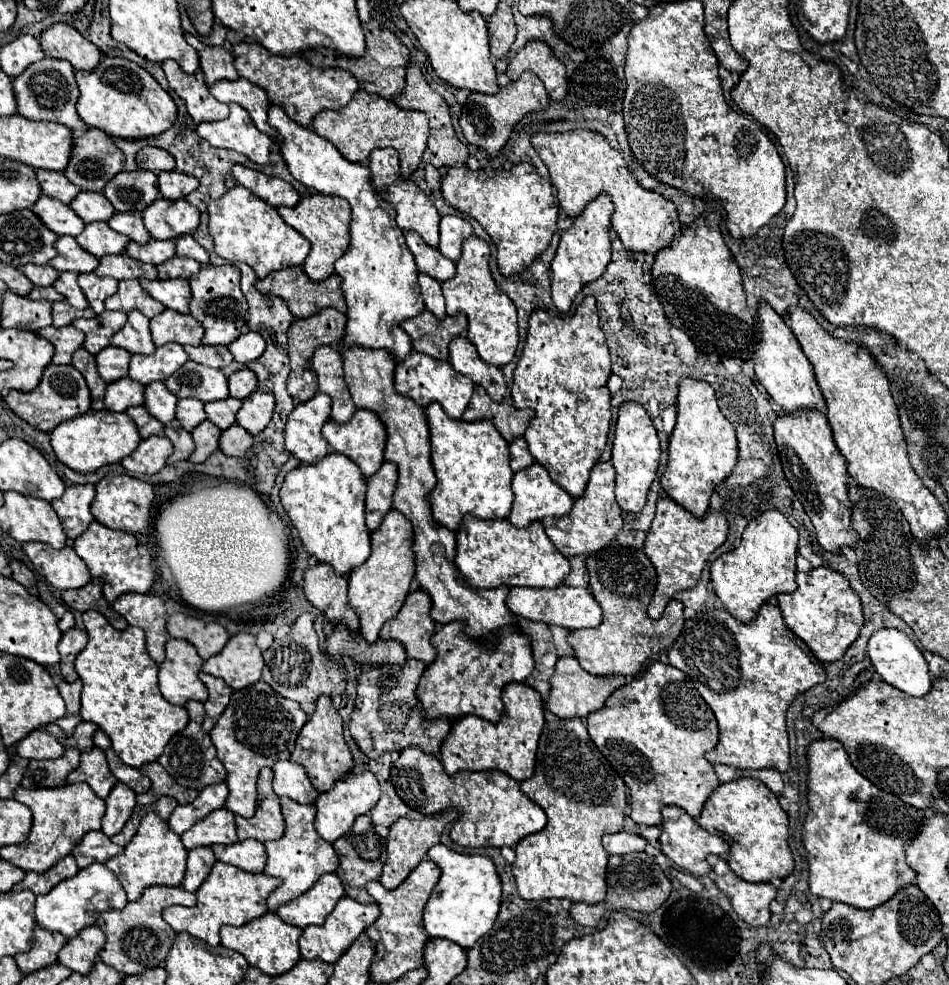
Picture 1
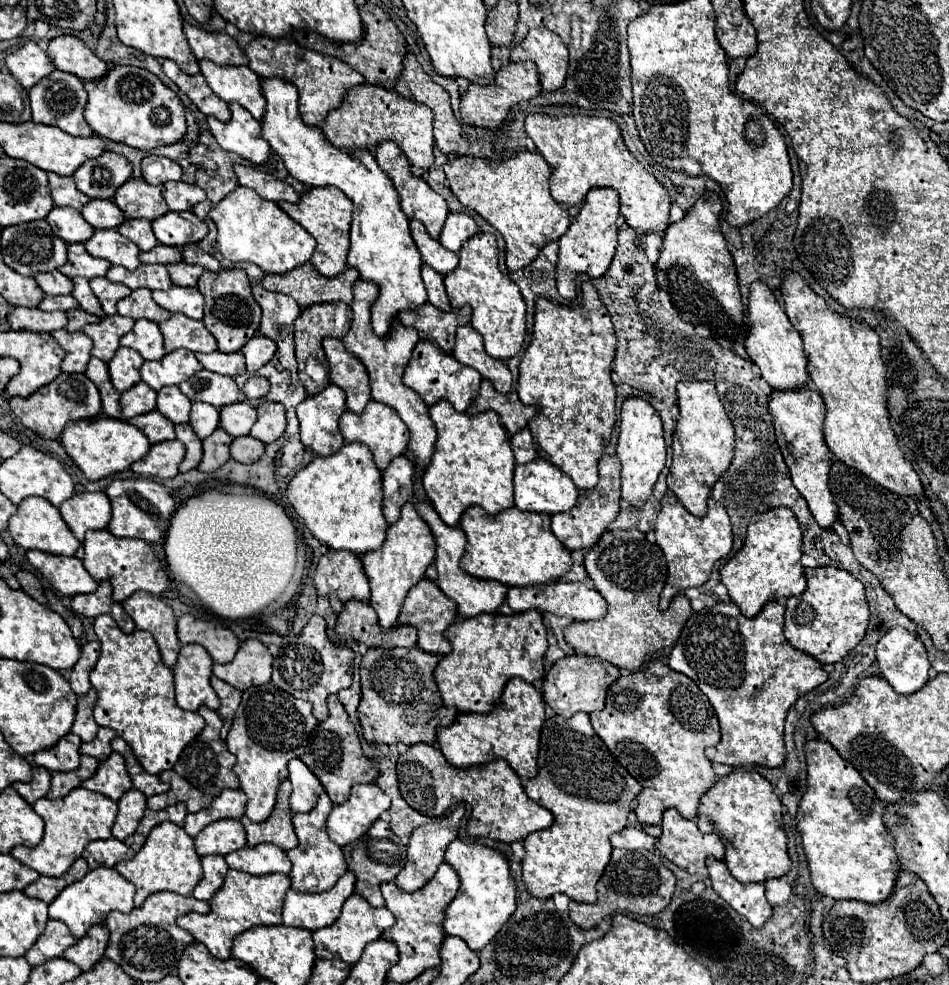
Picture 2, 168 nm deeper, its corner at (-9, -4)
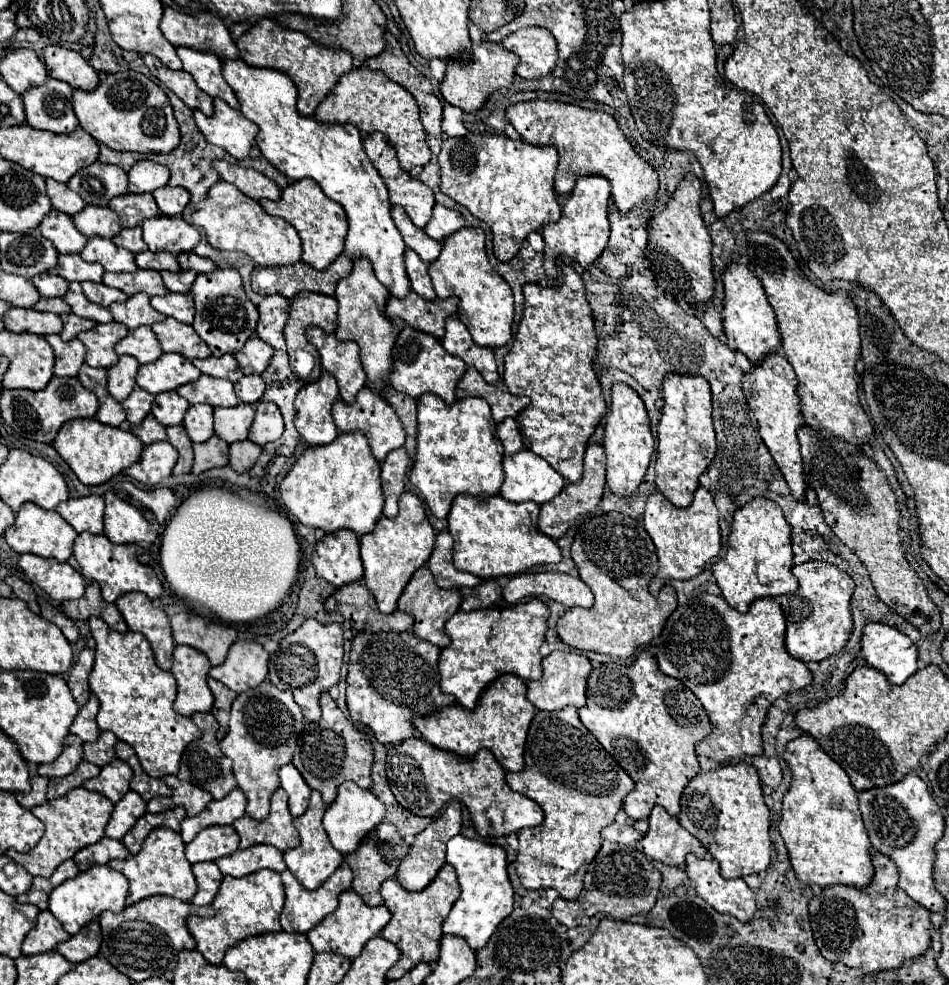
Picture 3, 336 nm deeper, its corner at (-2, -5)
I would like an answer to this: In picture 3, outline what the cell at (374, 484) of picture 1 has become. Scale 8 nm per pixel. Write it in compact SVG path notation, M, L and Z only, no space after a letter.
M403 447L391 451L387 459L381 463L381 485L385 495L383 515L389 519L397 515L397 501L399 501L399 495L405 491L407 469L409 469L409 455Z

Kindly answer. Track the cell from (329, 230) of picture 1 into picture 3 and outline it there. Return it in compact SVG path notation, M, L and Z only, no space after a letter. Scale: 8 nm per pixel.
M301 179L291 183L287 189L283 189L279 201L261 199L259 203L269 215L279 215L297 229L303 245L301 259L309 263L313 269L327 269L343 253L343 241L347 235L345 211L339 203L329 199L313 179Z

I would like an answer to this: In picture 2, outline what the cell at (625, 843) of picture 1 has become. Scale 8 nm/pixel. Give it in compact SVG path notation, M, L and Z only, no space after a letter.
M626 826L624 830L612 834L610 840L612 840L612 846L626 848L626 850L640 850L640 848L654 850L654 844L656 844L656 838L652 838L644 830L632 828L632 826Z

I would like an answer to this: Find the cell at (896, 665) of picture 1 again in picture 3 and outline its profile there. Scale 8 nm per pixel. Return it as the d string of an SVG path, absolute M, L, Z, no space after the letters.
M885 623L865 625L861 649L867 663L881 671L891 685L903 685L919 669L915 643Z

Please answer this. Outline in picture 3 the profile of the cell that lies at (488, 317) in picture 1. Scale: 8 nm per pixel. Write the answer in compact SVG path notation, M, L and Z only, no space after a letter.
M481 227L461 229L457 233L449 235L443 241L443 251L441 251L439 259L429 265L429 275L431 275L433 289L435 289L437 297L441 297L441 299L459 297L461 299L459 301L459 319L467 325L467 329L477 345L497 349L511 339L511 325L513 325L513 315L515 315L513 293L511 293L511 287L507 285L507 281L497 271L493 271L489 265L489 257L485 253L485 233Z

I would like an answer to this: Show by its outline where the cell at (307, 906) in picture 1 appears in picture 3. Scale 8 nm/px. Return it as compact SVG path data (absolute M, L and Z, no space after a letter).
M343 863L319 889L315 891L307 891L289 871L283 871L281 873L281 879L283 879L283 887L285 887L285 905L283 905L283 913L281 913L281 927L283 931L289 931L289 933L307 933L311 931L315 925L319 925L329 913L333 913L339 905L339 895L347 889L351 889L351 881L353 881L353 873L351 869Z

